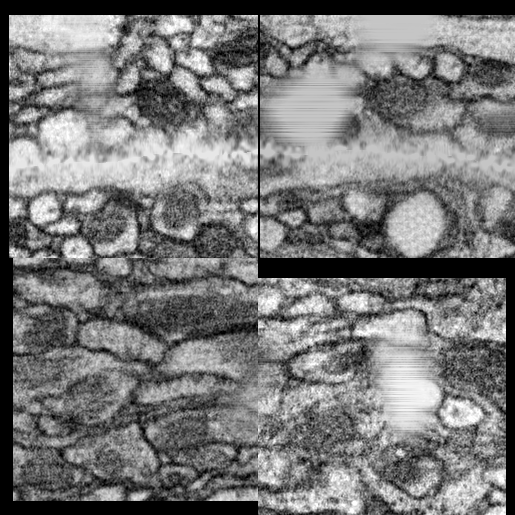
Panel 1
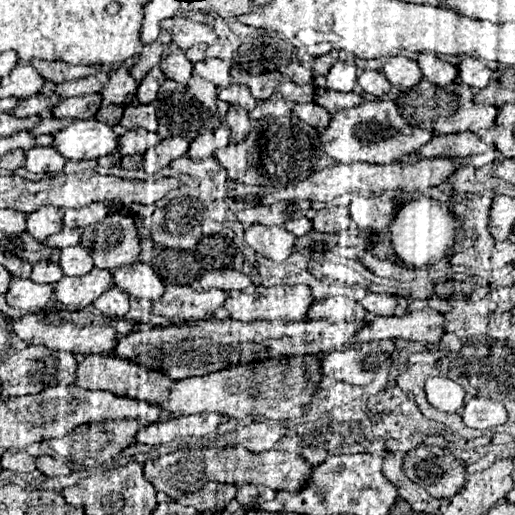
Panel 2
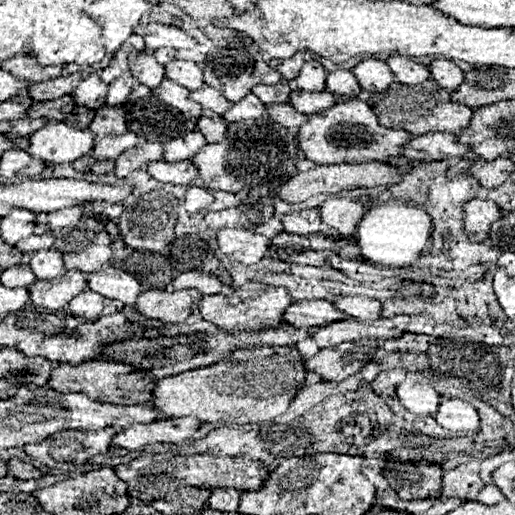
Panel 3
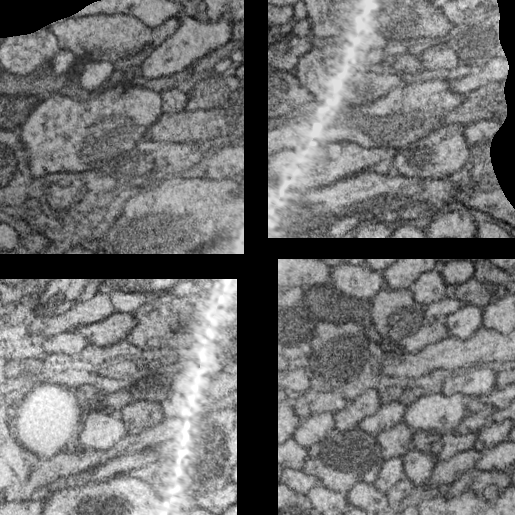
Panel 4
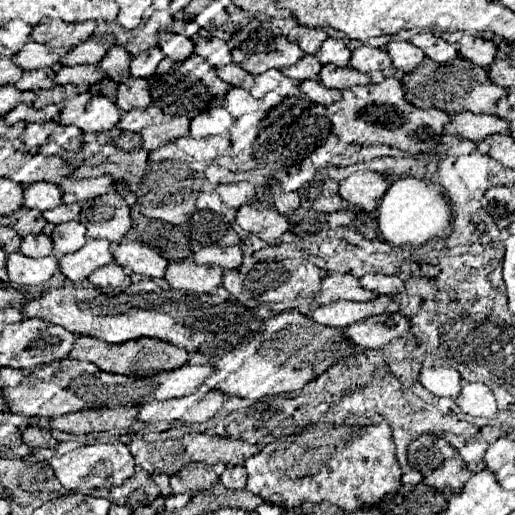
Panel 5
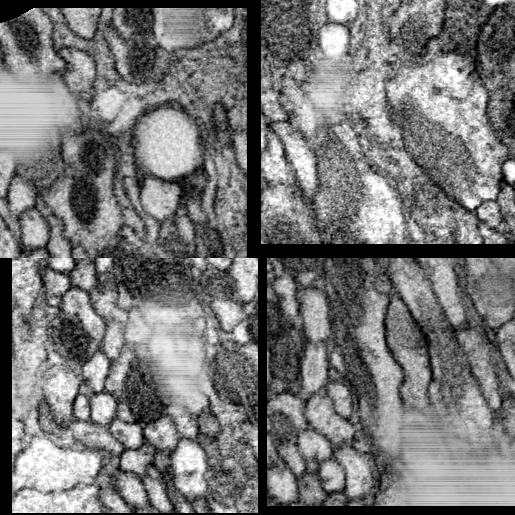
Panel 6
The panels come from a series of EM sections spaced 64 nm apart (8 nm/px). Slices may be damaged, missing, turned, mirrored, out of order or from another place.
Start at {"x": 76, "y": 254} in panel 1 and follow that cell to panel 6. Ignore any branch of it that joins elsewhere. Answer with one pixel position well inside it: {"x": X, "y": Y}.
{"x": 313, "y": 445}

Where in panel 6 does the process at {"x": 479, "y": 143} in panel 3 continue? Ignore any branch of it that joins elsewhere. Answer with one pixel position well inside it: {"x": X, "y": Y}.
{"x": 24, "y": 30}

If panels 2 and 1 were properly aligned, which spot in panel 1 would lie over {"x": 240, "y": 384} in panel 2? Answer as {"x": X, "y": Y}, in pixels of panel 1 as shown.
{"x": 243, "y": 347}

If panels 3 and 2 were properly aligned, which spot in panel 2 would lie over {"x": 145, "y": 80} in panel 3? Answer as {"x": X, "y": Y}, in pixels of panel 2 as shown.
{"x": 178, "y": 77}

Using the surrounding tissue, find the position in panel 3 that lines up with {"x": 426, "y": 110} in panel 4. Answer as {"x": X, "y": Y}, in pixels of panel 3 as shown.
{"x": 14, "y": 418}

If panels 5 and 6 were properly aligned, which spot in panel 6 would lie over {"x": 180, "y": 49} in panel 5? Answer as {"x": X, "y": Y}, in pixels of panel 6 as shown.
{"x": 104, "y": 406}

